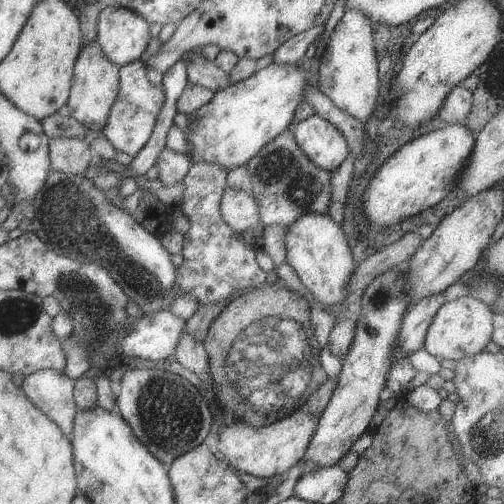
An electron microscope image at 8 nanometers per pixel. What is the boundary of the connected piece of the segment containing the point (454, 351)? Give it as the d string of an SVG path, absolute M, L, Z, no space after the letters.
M464 295L451 301L445 301L433 316L424 336L425 349L438 361L462 359L480 353L485 345L492 340L491 335L496 319L493 311L480 300L471 295Z

